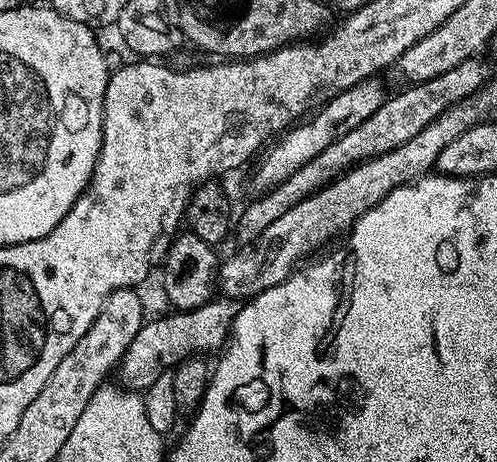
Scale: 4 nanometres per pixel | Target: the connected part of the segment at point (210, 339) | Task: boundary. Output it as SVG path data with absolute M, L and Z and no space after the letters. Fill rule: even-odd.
M220 296L211 299L209 305L205 304L189 311L173 311L169 313L171 315L144 322L139 333L135 333L131 345L127 345L125 356L121 358L120 386L144 393L165 373L166 369L177 366L190 356L207 355L209 351L220 352L232 334L234 319L241 309L240 300ZM211 308L214 312L211 315L209 329L209 310Z

